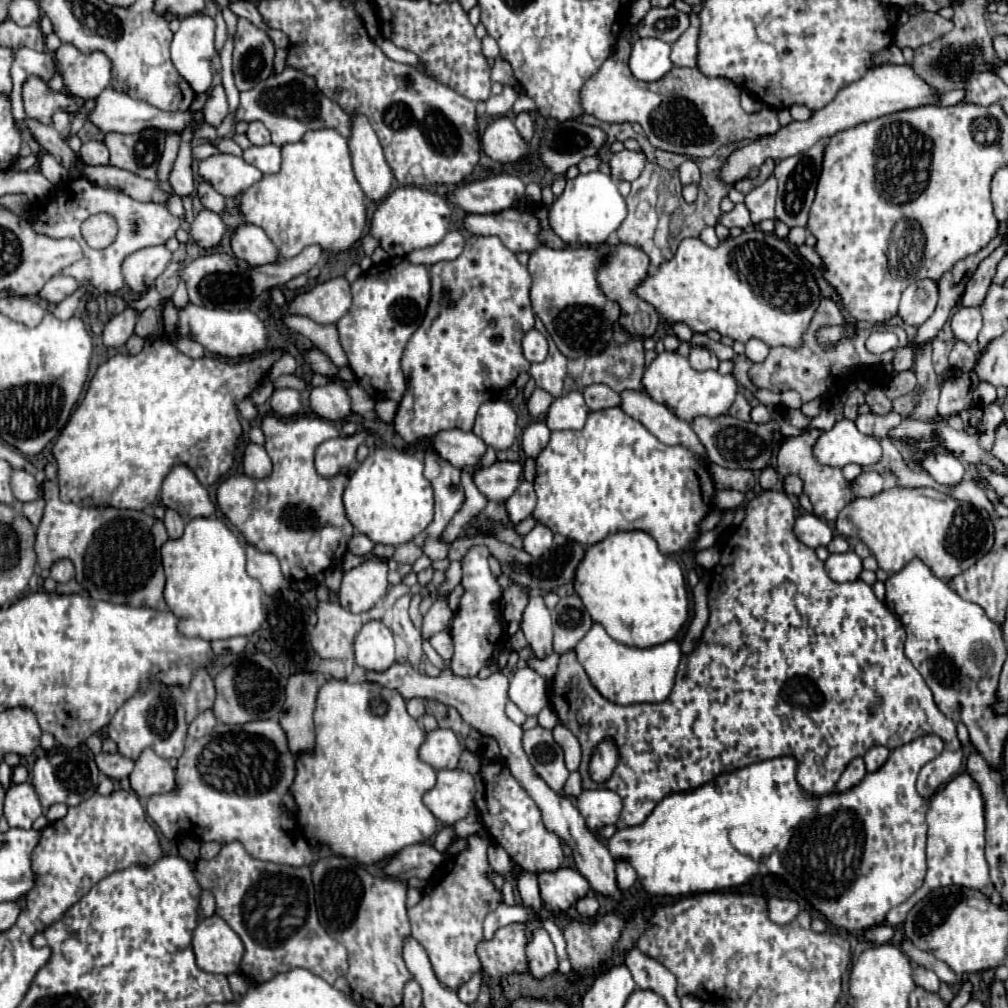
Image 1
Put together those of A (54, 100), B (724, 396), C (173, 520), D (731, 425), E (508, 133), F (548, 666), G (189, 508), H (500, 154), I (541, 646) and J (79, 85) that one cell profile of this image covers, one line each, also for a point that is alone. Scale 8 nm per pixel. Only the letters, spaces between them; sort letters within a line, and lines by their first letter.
A
B
C
D
E H
F
G
I
J

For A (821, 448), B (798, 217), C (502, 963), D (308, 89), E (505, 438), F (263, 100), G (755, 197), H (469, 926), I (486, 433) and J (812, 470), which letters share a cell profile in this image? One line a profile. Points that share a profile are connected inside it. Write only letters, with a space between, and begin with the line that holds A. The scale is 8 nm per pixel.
A
B
C
D F
E I
G
H
J

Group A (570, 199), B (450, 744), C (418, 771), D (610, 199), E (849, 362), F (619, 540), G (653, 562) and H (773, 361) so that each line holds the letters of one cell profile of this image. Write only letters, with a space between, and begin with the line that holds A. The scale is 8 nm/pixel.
A D
B
C
E H
F G

